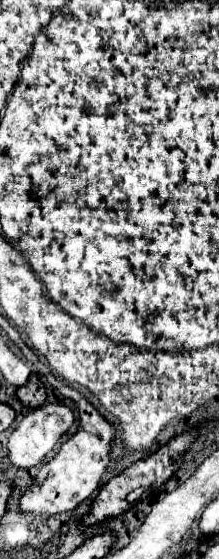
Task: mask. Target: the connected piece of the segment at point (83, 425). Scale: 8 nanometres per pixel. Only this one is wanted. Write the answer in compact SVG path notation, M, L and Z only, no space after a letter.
M49 370L45 372L45 376L53 388L57 388L65 398L69 398L77 404L79 428L61 446L57 456L53 456L51 462L45 462L39 468L39 472L33 478L33 486L19 500L21 510L33 512L33 514L57 514L61 510L73 510L79 502L89 498L99 488L101 478L111 464L111 450L113 450L113 440L115 440L115 426L109 420L105 420L99 414L99 410L87 398L81 396L81 392L59 382Z

